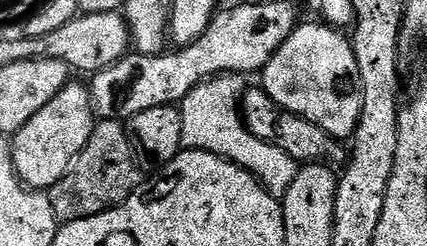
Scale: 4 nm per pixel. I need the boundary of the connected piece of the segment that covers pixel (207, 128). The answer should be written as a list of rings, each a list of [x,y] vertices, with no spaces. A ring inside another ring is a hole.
[[[239,73],[217,75],[198,83],[188,93],[181,104],[181,133],[184,148],[192,151],[208,151],[222,159],[233,161],[255,176],[269,194],[282,197],[293,185],[297,164],[289,153],[277,149],[272,143],[266,143],[254,135],[241,114],[241,104],[245,90],[244,76]]]

